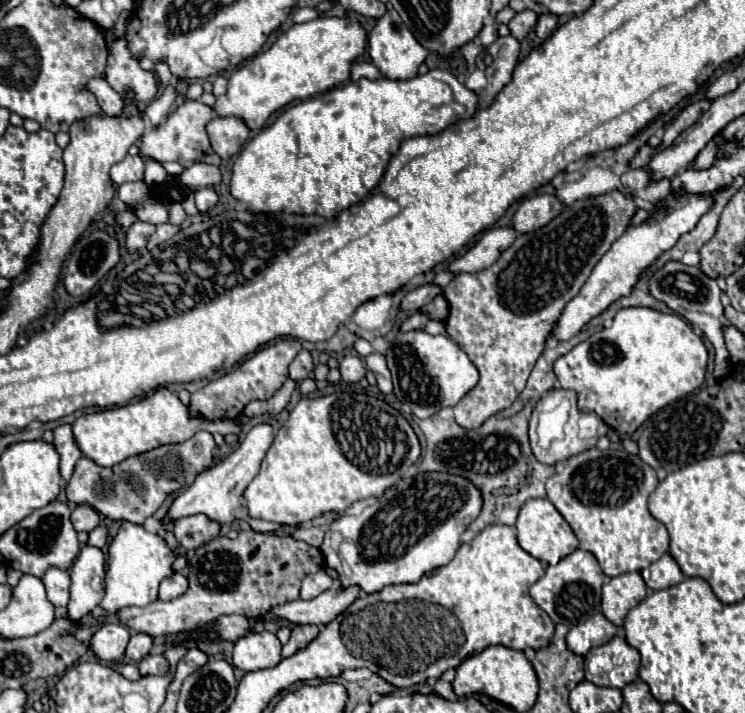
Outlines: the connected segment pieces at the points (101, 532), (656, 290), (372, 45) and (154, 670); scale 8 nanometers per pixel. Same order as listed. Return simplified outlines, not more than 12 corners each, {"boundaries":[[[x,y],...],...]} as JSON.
{"boundaries":[[[99,525],[89,533],[87,545],[105,549],[107,527]],[[667,261],[649,295],[699,327],[715,347],[715,377],[729,353],[715,279]],[[391,9],[369,33],[383,77],[417,75],[429,51]],[[147,655],[139,663],[141,675],[165,675],[163,655]]]}

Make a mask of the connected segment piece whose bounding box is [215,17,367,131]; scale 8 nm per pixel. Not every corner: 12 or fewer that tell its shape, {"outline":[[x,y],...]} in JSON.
{"outline":[[351,17],[287,29],[237,69],[215,113],[259,131],[295,99],[349,81]]}

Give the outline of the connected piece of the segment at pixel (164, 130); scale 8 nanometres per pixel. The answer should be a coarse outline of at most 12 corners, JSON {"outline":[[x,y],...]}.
{"outline":[[185,101],[139,149],[163,163],[221,165],[205,125],[213,109]]}

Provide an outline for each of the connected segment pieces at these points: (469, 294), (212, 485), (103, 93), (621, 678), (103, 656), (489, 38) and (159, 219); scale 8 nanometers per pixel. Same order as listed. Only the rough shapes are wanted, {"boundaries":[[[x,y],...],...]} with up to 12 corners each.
{"boundaries":[[[619,191],[521,233],[445,287],[479,371],[453,407],[511,407],[561,309],[631,223]],[[255,425],[175,497],[165,521],[233,523],[275,435]],[[93,79],[87,87],[95,93],[109,117],[119,117],[125,99],[107,83]],[[615,635],[595,649],[611,653],[613,669],[597,685],[623,689],[639,675],[639,651],[625,637]],[[101,625],[91,649],[101,661],[119,661],[131,631]],[[489,17],[479,31],[479,41],[489,47],[497,35],[497,23]],[[135,205],[139,221],[161,225],[167,221],[165,205]]]}

